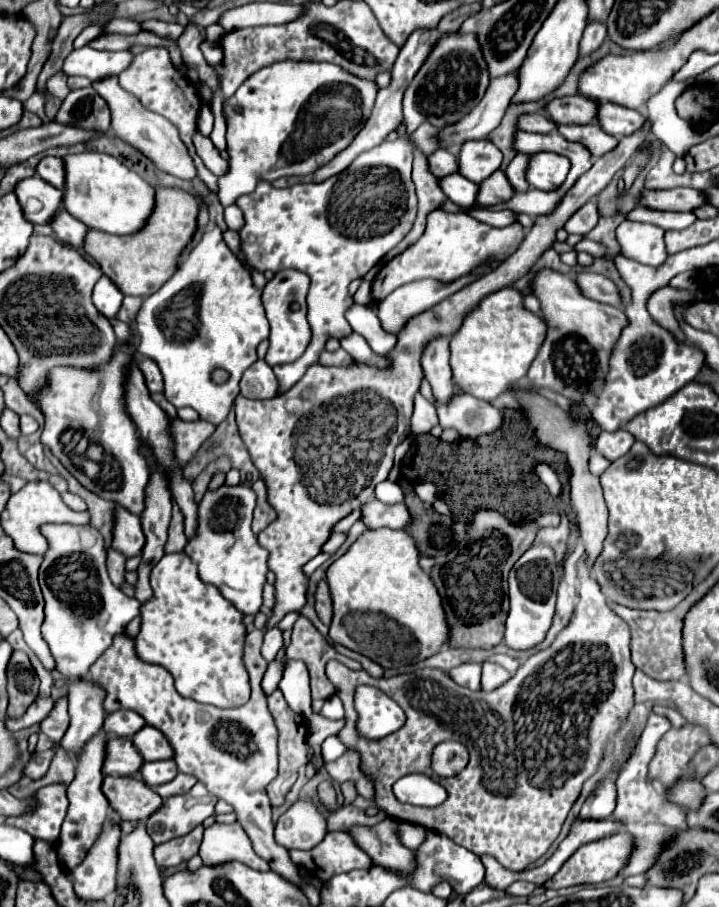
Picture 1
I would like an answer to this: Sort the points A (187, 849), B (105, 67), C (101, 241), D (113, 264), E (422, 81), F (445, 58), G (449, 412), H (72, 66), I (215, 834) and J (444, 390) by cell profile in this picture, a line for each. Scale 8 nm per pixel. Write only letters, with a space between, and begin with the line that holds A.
A
B H
C D
E F
G
I
J

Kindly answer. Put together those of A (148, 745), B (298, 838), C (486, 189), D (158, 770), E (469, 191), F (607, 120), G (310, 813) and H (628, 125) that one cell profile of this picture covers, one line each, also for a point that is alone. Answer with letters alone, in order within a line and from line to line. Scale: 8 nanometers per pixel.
A
B G
C
D
E
F H

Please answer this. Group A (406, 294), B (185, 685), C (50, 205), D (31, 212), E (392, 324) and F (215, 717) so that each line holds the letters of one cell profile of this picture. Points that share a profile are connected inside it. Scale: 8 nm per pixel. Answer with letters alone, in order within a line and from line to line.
A E
B
C D
F

